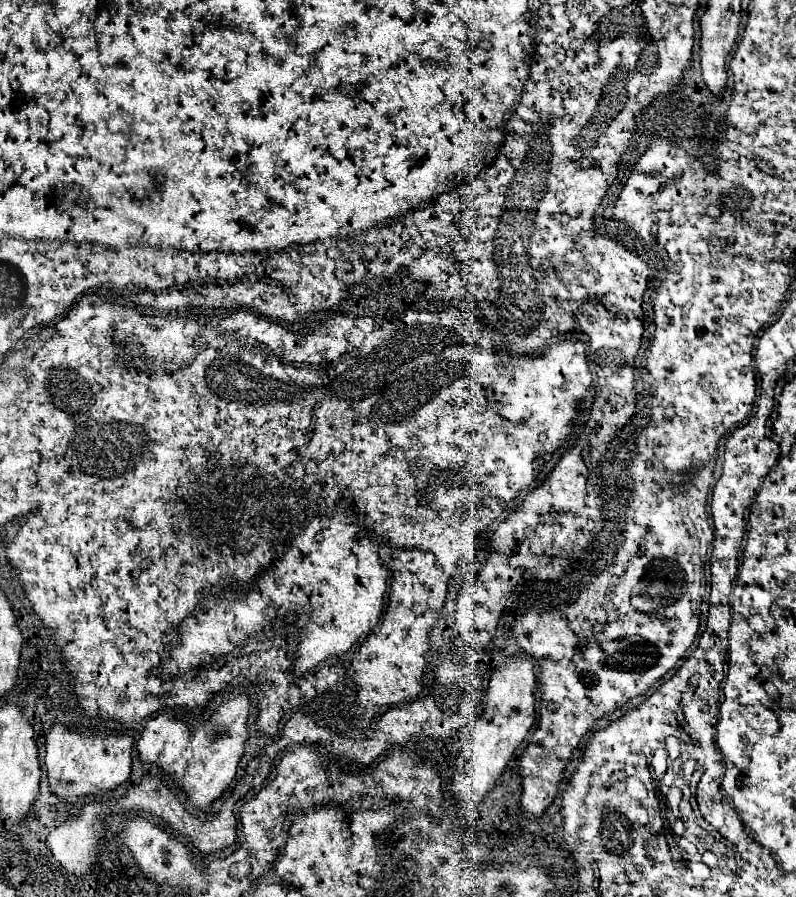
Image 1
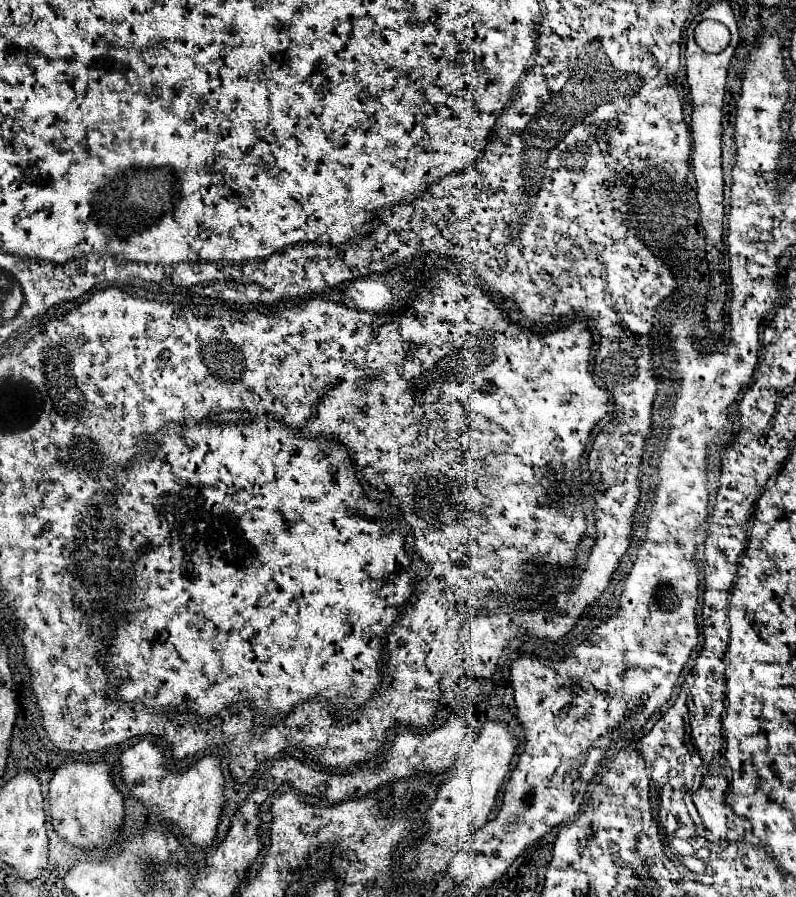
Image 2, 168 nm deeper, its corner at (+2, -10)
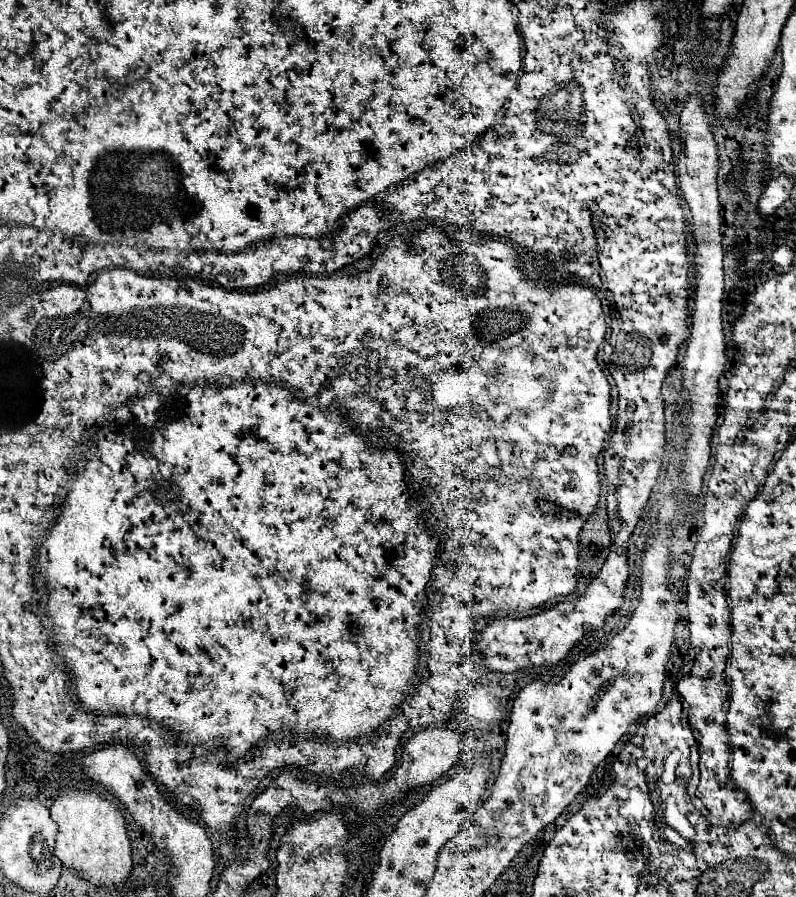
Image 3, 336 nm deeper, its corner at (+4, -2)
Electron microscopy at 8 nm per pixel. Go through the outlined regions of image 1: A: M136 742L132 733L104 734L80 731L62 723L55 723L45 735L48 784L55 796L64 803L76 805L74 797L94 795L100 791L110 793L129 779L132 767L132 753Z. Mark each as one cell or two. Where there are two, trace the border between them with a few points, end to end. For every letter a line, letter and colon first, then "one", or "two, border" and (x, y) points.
A: one

